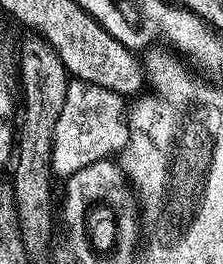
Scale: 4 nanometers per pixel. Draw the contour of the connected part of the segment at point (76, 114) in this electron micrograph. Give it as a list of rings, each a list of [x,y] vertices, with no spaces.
[[[68,80],[65,107],[61,107],[61,115],[55,128],[55,142],[51,145],[51,167],[56,178],[69,178],[75,172],[81,171],[81,167],[108,160],[116,151],[122,150],[129,135],[123,101],[120,94],[105,87]]]

